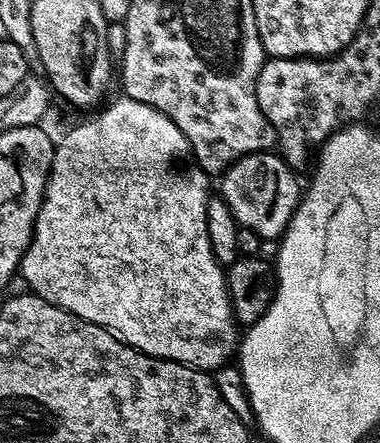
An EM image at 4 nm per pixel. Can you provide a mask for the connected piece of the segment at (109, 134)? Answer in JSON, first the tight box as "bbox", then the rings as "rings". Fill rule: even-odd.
{"bbox":[18,95,241,369],"rings":[[[119,95],[112,105],[106,105],[102,106],[103,113],[73,126],[63,138],[58,138],[51,164],[51,176],[47,178],[47,189],[43,193],[43,202],[35,220],[35,236],[23,252],[23,261],[19,264],[18,272],[21,277],[23,273],[24,279],[27,280],[26,288],[30,292],[36,293],[38,297],[44,297],[49,303],[60,305],[65,311],[89,323],[103,326],[120,341],[148,353],[150,357],[179,361],[182,365],[190,365],[192,369],[220,369],[236,356],[241,333],[233,320],[224,266],[220,265],[213,255],[213,247],[209,243],[209,227],[205,227],[209,175],[191,156],[189,143],[185,135],[181,135],[173,119],[149,107],[149,103],[137,103],[137,99],[126,95]]]}

